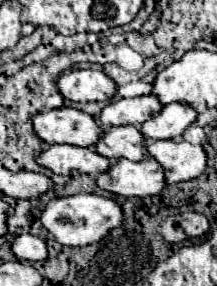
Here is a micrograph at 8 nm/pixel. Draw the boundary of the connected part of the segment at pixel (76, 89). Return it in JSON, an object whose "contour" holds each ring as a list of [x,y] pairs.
{"contour":[[[71,70],[65,72],[57,82],[63,98],[73,102],[109,102],[117,86],[101,70]]]}

